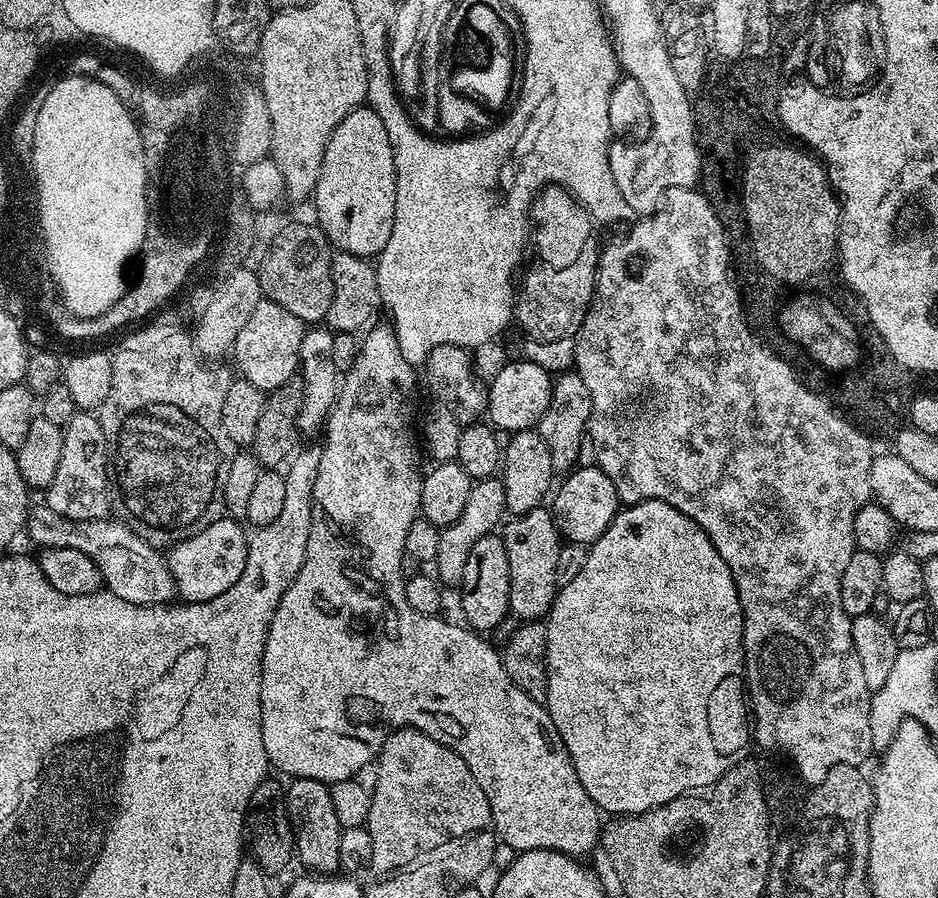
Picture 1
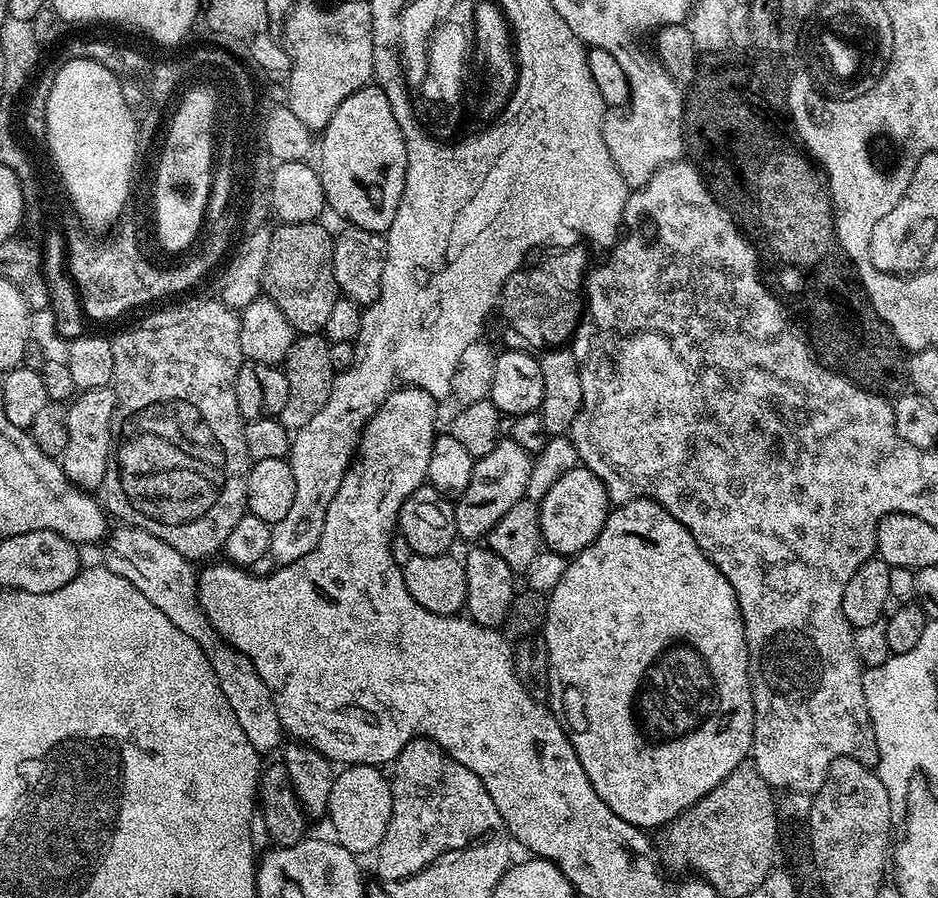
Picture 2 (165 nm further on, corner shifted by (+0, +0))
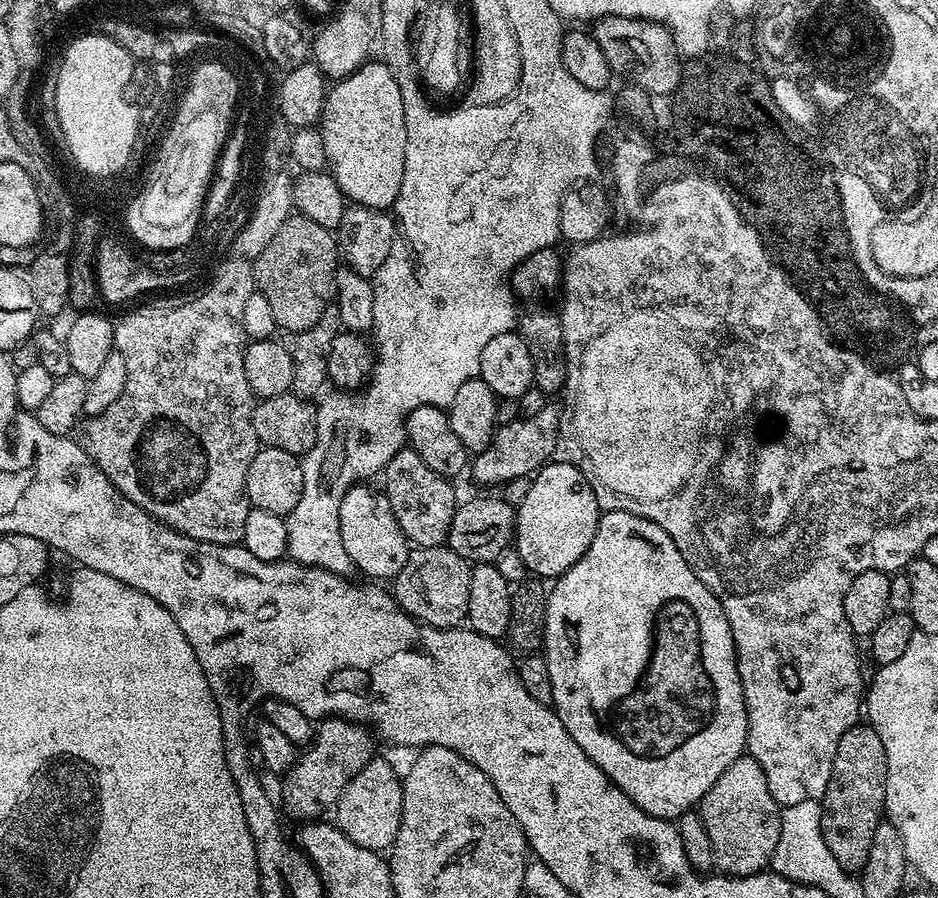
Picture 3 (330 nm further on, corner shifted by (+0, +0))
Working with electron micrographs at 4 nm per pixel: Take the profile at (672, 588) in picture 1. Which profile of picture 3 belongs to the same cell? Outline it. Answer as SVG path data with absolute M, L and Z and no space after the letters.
M605 511L601 515L586 554L582 554L582 558L578 558L578 562L574 562L570 570L560 575L553 583L556 585L551 585L548 593L542 655L550 666L550 682L554 690L551 707L562 726L566 726L570 738L574 738L574 742L582 746L584 753L591 758L594 766L604 771L606 778L613 780L646 814L675 821L683 812L693 811L699 805L710 786L714 786L714 782L722 778L730 762L745 755L748 746L748 711L736 665L736 643L721 598L696 577L688 560L682 558L678 546L674 546L674 538L670 538L670 534L662 530L662 526L658 526L647 516L611 511Z

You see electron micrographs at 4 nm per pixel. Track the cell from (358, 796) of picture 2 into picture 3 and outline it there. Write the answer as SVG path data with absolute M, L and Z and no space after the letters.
M374 758L342 790L334 809L334 823L341 832L358 846L371 852L383 853L391 849L398 838L402 822L404 786L402 779L390 768L385 758Z

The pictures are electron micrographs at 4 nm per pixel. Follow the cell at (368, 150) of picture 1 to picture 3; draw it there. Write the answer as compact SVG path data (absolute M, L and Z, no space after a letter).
M369 62L360 67L359 72L352 72L349 76L337 79L334 86L327 89L327 101L321 111L318 130L322 134L322 142L328 151L328 162L330 171L335 176L338 186L344 192L344 199L348 202L359 202L367 208L379 208L388 210L393 207L394 202L398 198L398 190L400 189L400 174L402 171L402 162L406 158L406 114L402 114L402 106L400 105L400 91L398 90L398 82L392 80L390 70L383 62Z

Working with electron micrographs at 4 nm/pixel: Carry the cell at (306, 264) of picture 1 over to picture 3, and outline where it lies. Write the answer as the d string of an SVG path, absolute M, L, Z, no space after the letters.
M293 214L274 234L271 243L266 243L262 254L258 254L255 277L260 277L258 285L264 287L262 294L270 302L270 311L274 314L277 329L285 333L310 330L327 308L333 307L336 298L336 269L338 267L338 240L329 229L310 222L310 218Z

